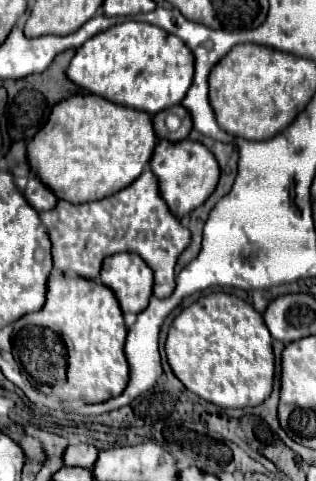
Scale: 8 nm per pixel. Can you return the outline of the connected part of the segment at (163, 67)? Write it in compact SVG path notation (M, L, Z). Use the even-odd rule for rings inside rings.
M125 21L121 25L113 25L111 29L91 37L87 43L83 43L83 47L77 49L75 57L67 67L67 77L75 85L87 89L93 95L109 99L111 103L131 107L137 111L147 109L163 111L173 105L179 105L183 101L183 95L191 87L191 75L193 75L193 53L189 51L189 47L179 37L163 31L161 27L137 21Z

